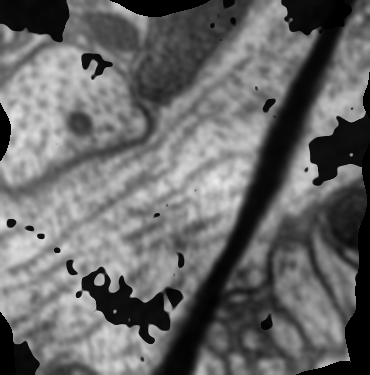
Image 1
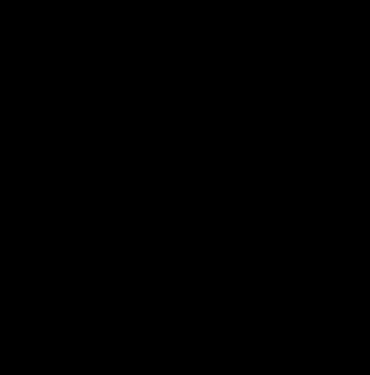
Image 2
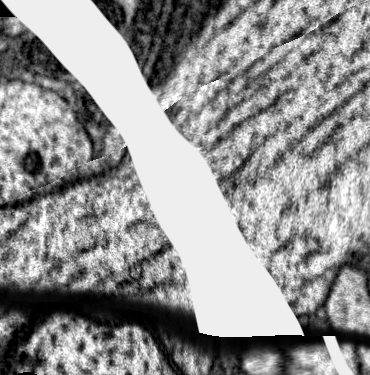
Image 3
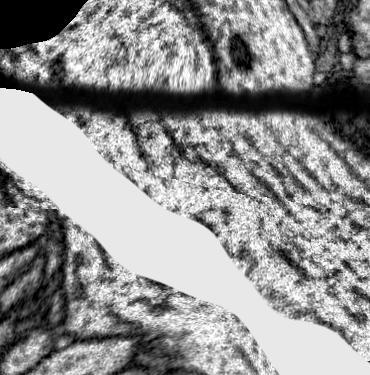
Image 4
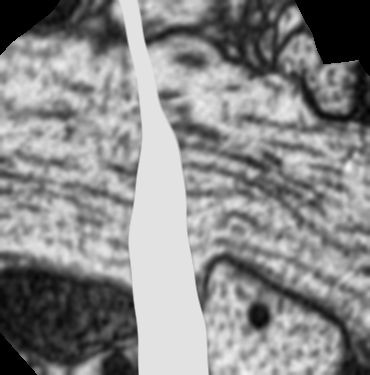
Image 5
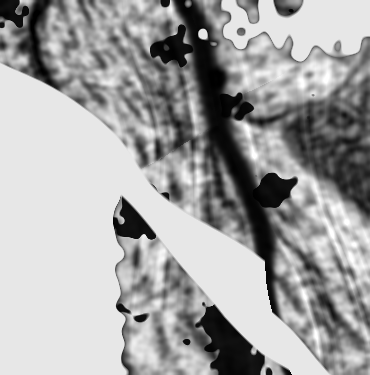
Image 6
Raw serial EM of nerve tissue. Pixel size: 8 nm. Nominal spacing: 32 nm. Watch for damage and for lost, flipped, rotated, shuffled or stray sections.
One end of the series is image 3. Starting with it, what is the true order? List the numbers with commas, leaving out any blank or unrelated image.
3, 4, 1, 5, 6

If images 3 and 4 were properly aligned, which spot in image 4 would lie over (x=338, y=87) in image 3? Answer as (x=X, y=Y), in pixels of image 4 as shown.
(x=325, y=250)

